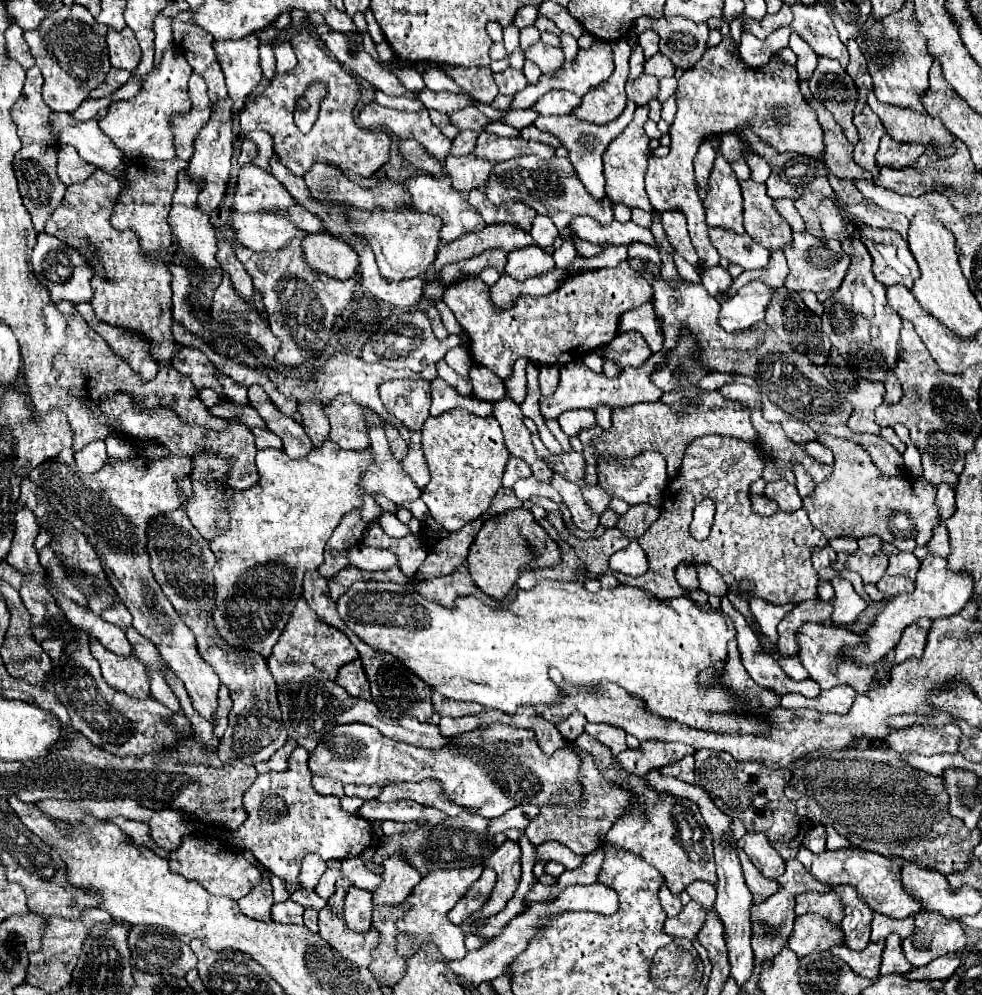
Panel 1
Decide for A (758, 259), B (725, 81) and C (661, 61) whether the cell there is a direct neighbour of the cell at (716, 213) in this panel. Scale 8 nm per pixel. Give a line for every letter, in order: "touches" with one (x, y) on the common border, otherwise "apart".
A: touches (728, 229)
B: touches (704, 215)
C: apart

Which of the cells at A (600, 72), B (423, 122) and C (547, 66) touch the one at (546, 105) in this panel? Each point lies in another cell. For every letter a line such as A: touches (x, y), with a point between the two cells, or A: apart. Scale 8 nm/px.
A: touches (556, 90)
B: apart
C: apart

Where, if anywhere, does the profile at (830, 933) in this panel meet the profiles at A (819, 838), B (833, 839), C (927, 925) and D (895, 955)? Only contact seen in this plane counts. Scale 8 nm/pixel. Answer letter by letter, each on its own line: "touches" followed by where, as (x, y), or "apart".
A: apart
B: apart
C: apart
D: apart

